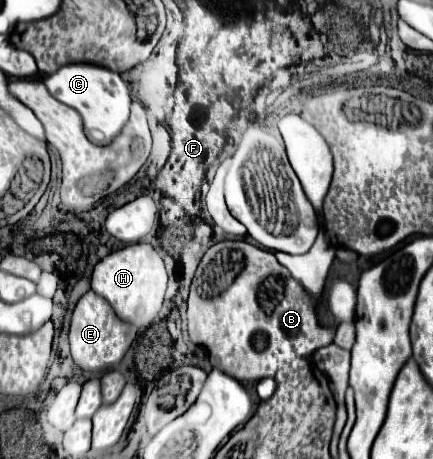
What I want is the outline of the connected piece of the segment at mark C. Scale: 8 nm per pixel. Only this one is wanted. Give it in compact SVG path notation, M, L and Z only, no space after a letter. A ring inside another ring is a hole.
M66 64L58 72L46 76L44 84L56 100L78 110L84 120L88 138L96 144L110 144L128 122L132 98L126 82L120 78L118 72L106 70L96 64Z

